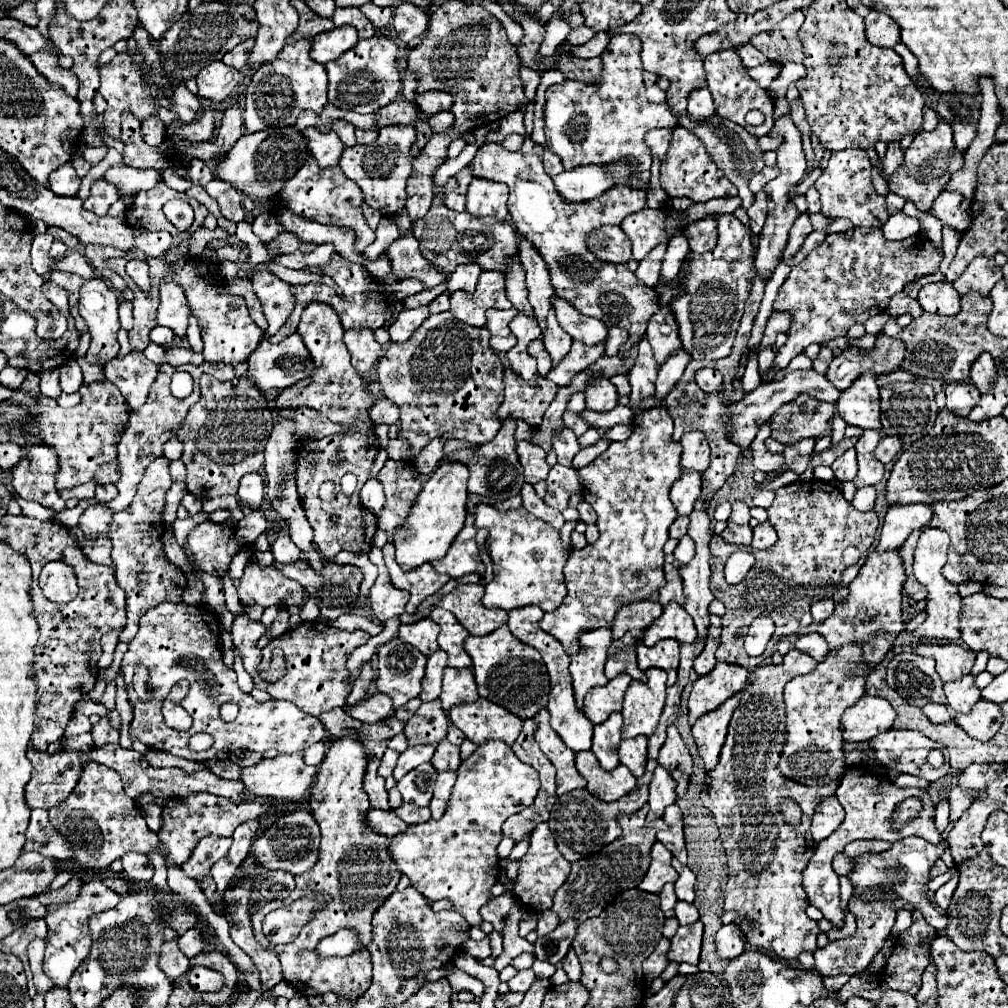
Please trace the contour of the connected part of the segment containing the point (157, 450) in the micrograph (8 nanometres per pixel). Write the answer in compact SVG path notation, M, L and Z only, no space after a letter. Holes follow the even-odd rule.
M160 365L158 369L158 377L154 381L154 385L150 387L150 395L148 395L148 401L138 409L138 411L132 411L130 413L130 425L128 429L124 431L122 435L122 441L118 443L118 465L120 465L120 481L118 481L118 497L114 501L108 503L108 507L112 511L122 511L126 509L134 495L136 495L136 485L138 481L142 479L146 467L162 455L162 445L176 437L176 431L182 427L184 423L184 417L188 413L188 409L200 399L200 389L198 389L198 379L202 373L208 373L212 371L212 365L180 365L180 367L172 367L172 365ZM174 371L188 371L192 377L194 377L194 391L190 397L186 399L176 399L172 393L170 393L170 377Z

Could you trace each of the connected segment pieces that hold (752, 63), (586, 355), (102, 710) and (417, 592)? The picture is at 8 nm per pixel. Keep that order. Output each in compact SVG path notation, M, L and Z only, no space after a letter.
M746 43L744 47L738 47L738 55L742 57L742 61L744 61L746 67L756 67L758 65L756 55L762 55L762 53L756 47L752 47L750 43Z
M574 341L570 353L560 361L558 367L554 367L548 373L546 379L552 379L558 387L562 387L562 385L570 383L570 379L576 373L588 369L598 357L602 357L602 353L604 353L604 345L602 343L600 345L584 345L580 341Z
M84 697L80 703L76 703L76 711L84 713L84 715L92 715L92 713L98 713L100 717L106 715L106 707L104 707L102 703L94 703L94 701L90 701L88 697Z
M386 543L382 547L382 553L384 553L386 567L390 571L390 577L392 577L392 585L396 589L406 589L410 593L410 601L406 605L408 615L416 613L418 605L424 599L428 599L430 595L434 595L436 591L440 591L440 587L444 587L448 583L448 575L436 573L430 563L424 563L424 565L404 573L394 559L394 545L392 543Z

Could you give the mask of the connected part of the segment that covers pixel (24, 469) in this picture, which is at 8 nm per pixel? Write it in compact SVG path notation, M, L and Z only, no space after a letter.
M44 443L30 445L26 455L12 471L12 485L16 495L26 501L36 501L52 511L62 511L64 501L60 499L54 483L56 483L56 451L46 447Z

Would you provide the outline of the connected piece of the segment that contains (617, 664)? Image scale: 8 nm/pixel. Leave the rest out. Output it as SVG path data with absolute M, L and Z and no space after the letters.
M624 635L624 637L612 641L612 645L608 647L608 661L606 661L606 677L608 679L614 679L620 673L626 673L638 681L646 679L644 671L638 669L636 645L638 645L638 641L632 635Z

